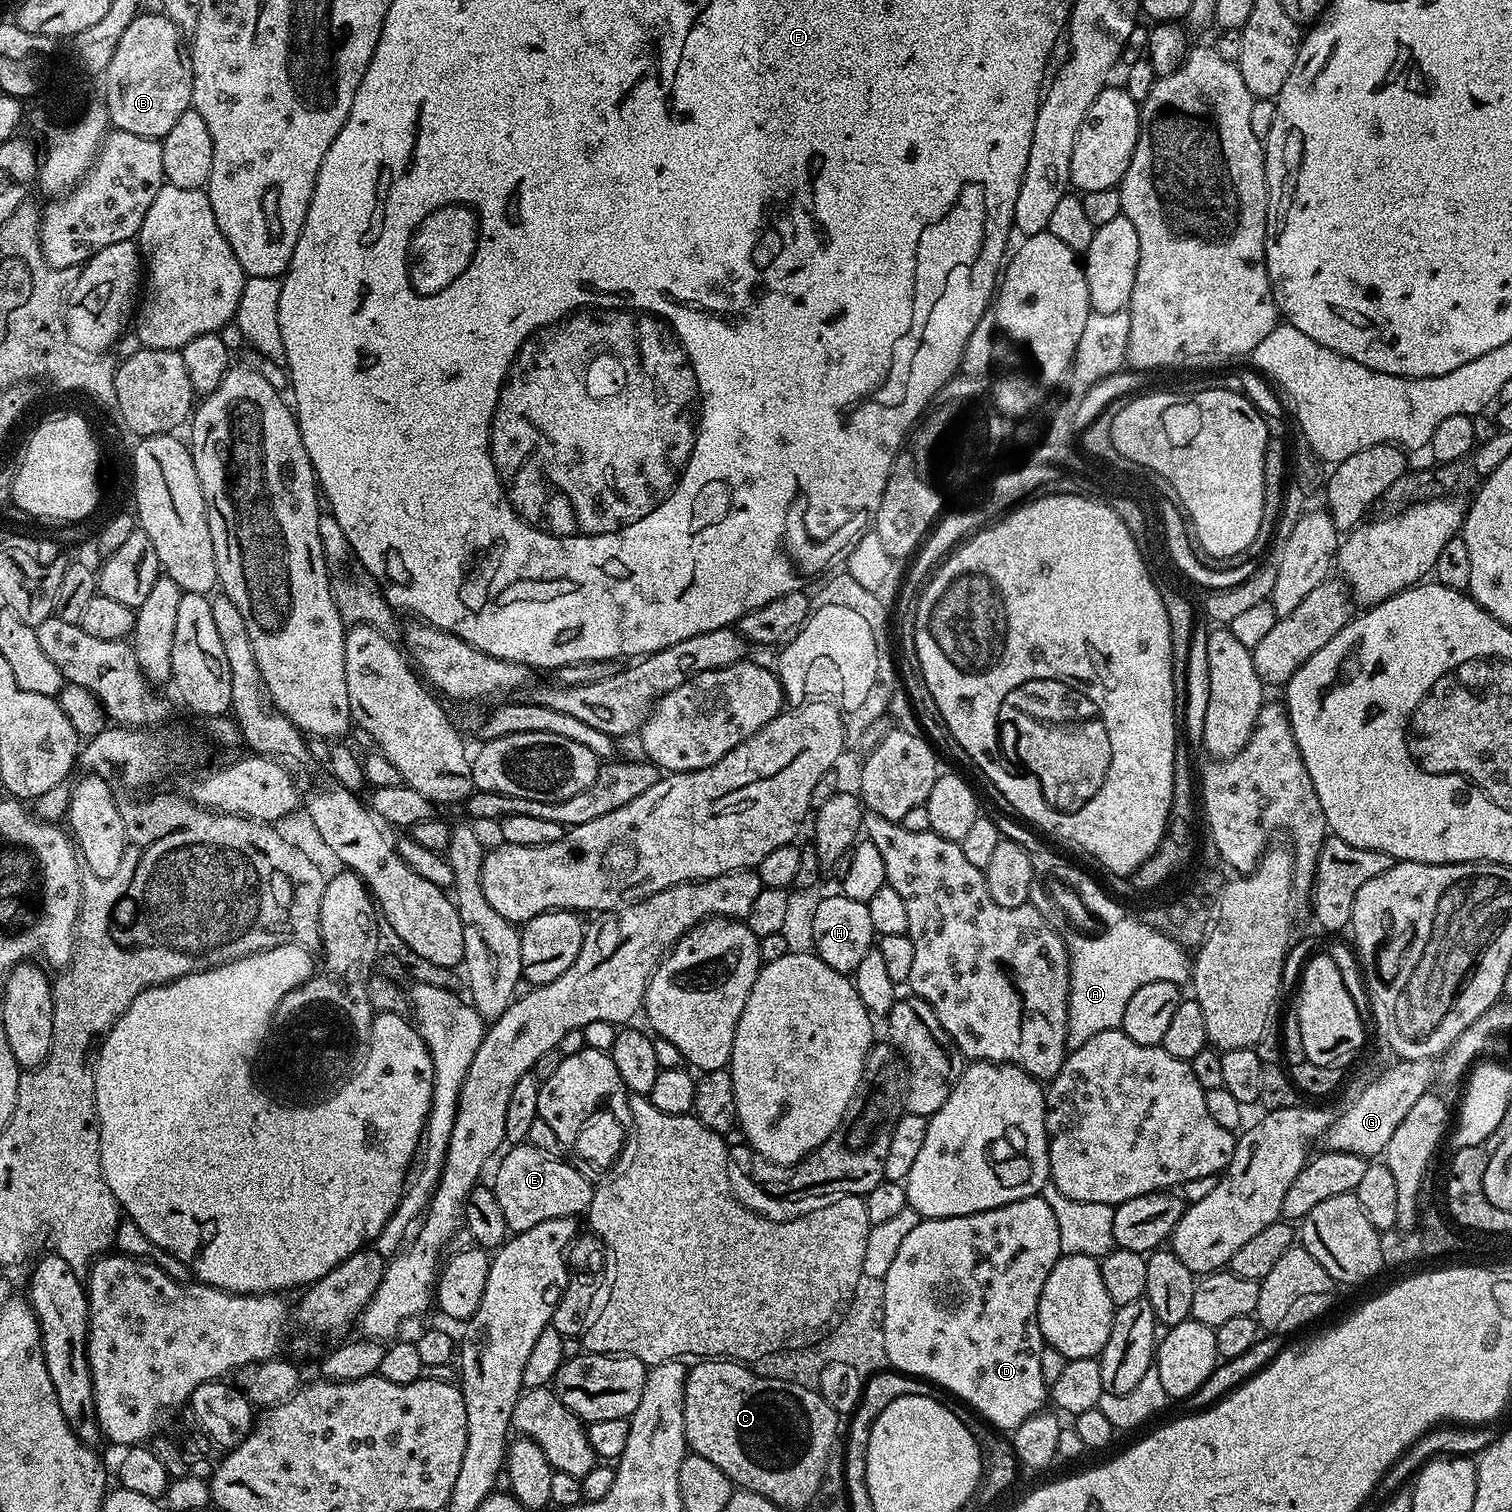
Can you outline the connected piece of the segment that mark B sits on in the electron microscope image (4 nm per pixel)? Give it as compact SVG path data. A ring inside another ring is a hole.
M141 14L130 22L126 34L122 34L122 42L118 42L118 50L114 50L114 58L110 58L106 79L108 85L102 96L108 106L108 118L111 127L121 132L163 138L184 111L192 107L192 57L186 51L180 28L166 15Z

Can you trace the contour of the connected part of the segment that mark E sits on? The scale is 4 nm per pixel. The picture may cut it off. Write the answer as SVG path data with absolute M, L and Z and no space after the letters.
M527 1142L513 1144L507 1150L499 1157L496 1181L491 1181L490 1187L498 1198L498 1206L502 1206L509 1233L525 1232L530 1226L538 1226L538 1222L550 1222L550 1218L576 1218L579 1212L587 1213L594 1184L579 1172L575 1163L556 1160L560 1158Z

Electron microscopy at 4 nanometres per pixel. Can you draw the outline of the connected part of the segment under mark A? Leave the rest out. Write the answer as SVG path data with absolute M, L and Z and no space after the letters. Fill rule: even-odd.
M1140 920L1140 921L1139 921L1139 922L1137 922L1137 923L1119 923L1119 924L1118 924L1118 925L1116 925L1116 926L1113 926L1113 928L1112 928L1112 931L1111 931L1111 932L1103 932L1103 931L1101 931L1101 932L1100 932L1100 933L1099 933L1099 934L1097 934L1097 936L1083 936L1083 934L1082 934L1082 933L1080 933L1080 932L1067 932L1067 931L1065 931L1065 932L1064 932L1064 933L1063 933L1063 937L1064 937L1064 944L1065 944L1065 945L1066 945L1066 947L1068 947L1068 1029L1067 1029L1067 1030L1066 1030L1066 1045L1067 1045L1067 1047L1068 1047L1068 1048L1069 1048L1069 1049L1073 1049L1073 1048L1077 1048L1077 1047L1078 1047L1078 1046L1082 1046L1082 1042L1087 1042L1087 1041L1088 1041L1088 1039L1089 1039L1089 1038L1094 1038L1094 1034L1098 1034L1098 1033L1099 1033L1099 1032L1101 1032L1101 1031L1102 1031L1102 1030L1110 1030L1110 1029L1111 1029L1111 1028L1120 1028L1120 1023L1121 1023L1121 1022L1122 1022L1122 1014L1126 1014L1126 1002L1130 1002L1130 997L1132 997L1132 996L1133 996L1133 994L1134 994L1134 990L1138 990L1138 986L1146 986L1146 982L1174 982L1174 983L1175 983L1175 984L1179 984L1179 985L1183 985L1183 984L1184 984L1184 983L1185 983L1185 981L1187 981L1187 980L1188 980L1188 979L1189 979L1189 976L1190 976L1190 956L1189 956L1189 953L1188 953L1188 952L1187 952L1187 951L1185 951L1185 949L1184 949L1184 948L1183 948L1183 947L1181 947L1181 945L1180 945L1180 943L1179 943L1179 941L1177 941L1177 940L1176 940L1176 939L1173 939L1173 938L1172 938L1172 936L1171 936L1171 935L1169 935L1169 933L1168 933L1168 932L1167 932L1167 931L1164 931L1164 930L1161 930L1161 929L1160 929L1160 928L1159 928L1159 927L1152 927L1152 926L1150 926L1150 925L1144 925L1144 924L1143 924L1143 922L1141 922L1141 920ZM1084 966L1088 966L1088 968L1094 968L1094 970L1114 970L1114 972L1084 972L1084 970L1082 970L1082 968L1084 968Z

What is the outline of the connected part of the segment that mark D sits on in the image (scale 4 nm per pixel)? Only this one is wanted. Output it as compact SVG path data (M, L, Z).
M1043 1195L1022 1198L1018 1202L1010 1202L1006 1206L998 1206L994 1210L986 1210L969 1216L938 1218L937 1220L921 1219L920 1224L914 1226L914 1230L910 1230L910 1234L906 1234L906 1239L902 1241L902 1247L894 1257L890 1270L886 1270L883 1278L886 1286L883 1302L883 1328L888 1364L897 1372L941 1384L946 1391L953 1392L960 1402L967 1405L973 1413L979 1414L989 1425L992 1423L996 1427L993 1429L1015 1430L1018 1426L1022 1426L1022 1422L1026 1422L1026 1418L1030 1418L1035 1412L1039 1412L1045 1407L1050 1396L1049 1385L1045 1384L1042 1378L1042 1350L1046 1345L1040 1333L1036 1315L1042 1286L1046 1286L1046 1278L1050 1274L1050 1270L1054 1270L1061 1255L1058 1242L1058 1221L1054 1219L1054 1210L1050 1210L1050 1206L1046 1206Z

